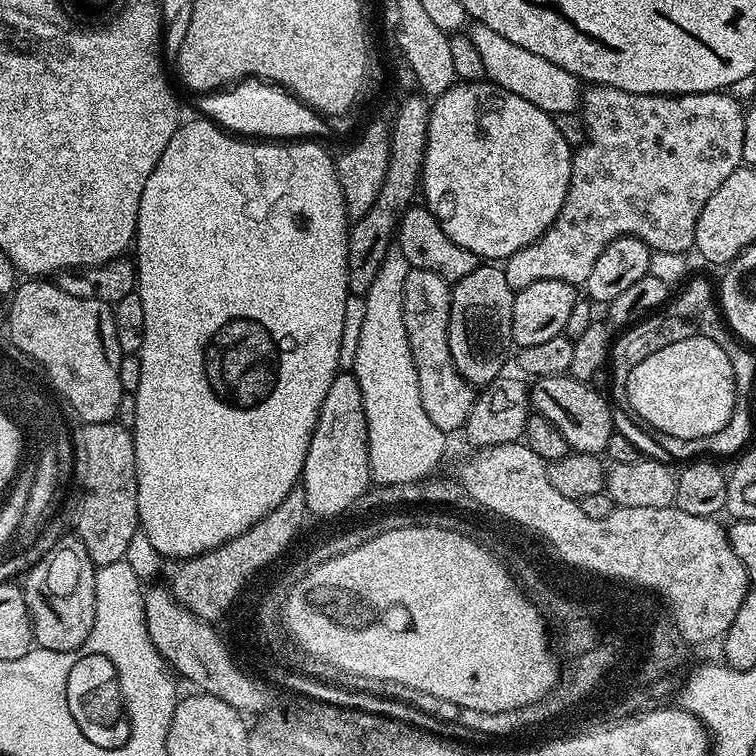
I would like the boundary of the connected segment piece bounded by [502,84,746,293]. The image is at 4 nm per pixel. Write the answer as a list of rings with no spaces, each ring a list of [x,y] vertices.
[[[608,84],[588,86],[582,92],[582,112],[584,108],[584,128],[588,131],[588,141],[581,148],[577,147],[572,153],[572,181],[566,194],[566,202],[562,202],[562,210],[558,218],[544,233],[530,246],[518,250],[513,256],[503,261],[502,267],[506,274],[506,282],[510,282],[513,293],[520,292],[526,286],[543,280],[561,280],[567,284],[577,286],[587,285],[590,278],[590,270],[594,270],[594,262],[598,262],[598,254],[610,246],[620,236],[633,236],[642,242],[653,252],[670,250],[685,254],[693,251],[696,242],[696,227],[698,226],[698,214],[702,214],[702,206],[710,202],[714,190],[734,174],[736,168],[741,167],[744,155],[742,154],[742,142],[744,141],[744,113],[745,105],[740,105],[734,97],[728,96],[727,91],[718,92],[691,92],[685,96],[651,96],[650,94],[634,94],[626,90],[611,88]]]

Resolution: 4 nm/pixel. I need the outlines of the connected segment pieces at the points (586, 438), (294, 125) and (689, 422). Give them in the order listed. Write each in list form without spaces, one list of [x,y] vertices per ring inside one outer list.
[[[571,374],[542,376],[533,379],[530,384],[531,407],[554,426],[558,426],[558,434],[566,438],[573,452],[603,453],[614,431],[612,412],[592,386],[591,383],[576,380]]]
[[[248,78],[235,86],[213,90],[199,97],[200,108],[212,123],[220,125],[225,132],[240,138],[263,138],[268,142],[304,142],[309,138],[320,138],[325,121],[308,105],[296,99],[291,92]]]
[[[684,334],[678,342],[670,342],[670,346],[662,346],[662,350],[650,354],[650,358],[642,358],[642,362],[630,370],[628,381],[622,385],[622,392],[628,395],[629,406],[649,424],[649,429],[674,434],[674,438],[706,438],[706,434],[718,434],[718,430],[730,422],[730,414],[734,414],[734,366],[730,366],[730,358],[726,350],[718,346],[718,342],[699,334]]]

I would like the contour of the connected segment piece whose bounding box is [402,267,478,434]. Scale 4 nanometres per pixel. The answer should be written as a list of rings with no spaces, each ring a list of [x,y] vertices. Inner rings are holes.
[[[409,267],[406,274],[406,286],[402,286],[402,318],[406,322],[406,338],[410,338],[410,354],[414,358],[414,370],[418,370],[418,390],[422,394],[422,410],[430,417],[430,422],[438,426],[446,434],[459,433],[468,421],[470,410],[478,395],[477,389],[458,374],[452,361],[448,345],[448,319],[450,318],[450,302],[452,290],[449,281],[443,280],[430,270]]]

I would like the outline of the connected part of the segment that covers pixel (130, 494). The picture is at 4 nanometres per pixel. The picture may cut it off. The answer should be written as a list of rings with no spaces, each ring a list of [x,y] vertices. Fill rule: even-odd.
[[[119,422],[84,424],[80,441],[75,441],[78,453],[78,474],[84,487],[82,502],[76,508],[74,535],[86,546],[93,564],[110,566],[129,554],[132,539],[138,536],[138,482],[136,481],[136,451],[131,431]]]

